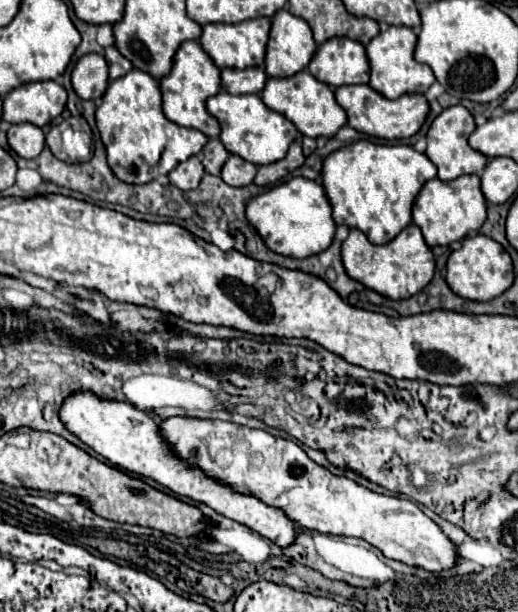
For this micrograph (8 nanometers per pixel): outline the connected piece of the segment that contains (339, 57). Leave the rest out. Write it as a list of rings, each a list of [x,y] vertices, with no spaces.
[[[328,39],[328,43],[318,47],[308,69],[318,81],[330,87],[370,81],[366,49],[354,39]]]

